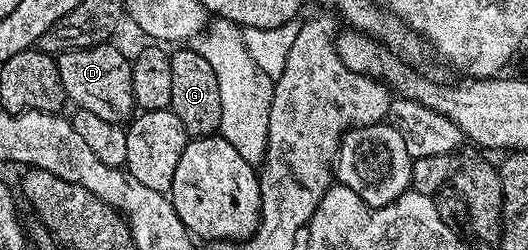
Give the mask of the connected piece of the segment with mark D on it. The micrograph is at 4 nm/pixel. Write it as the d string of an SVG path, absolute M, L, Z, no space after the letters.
M114 43L93 45L87 49L73 49L56 57L60 71L60 83L66 92L67 102L83 113L95 113L100 119L126 123L135 116L132 91L132 61L125 57Z

